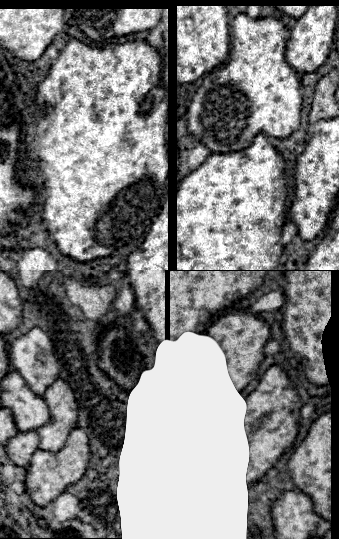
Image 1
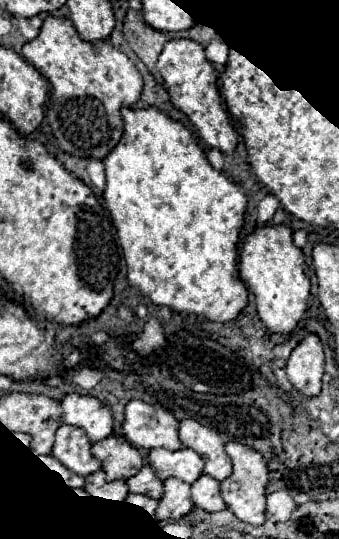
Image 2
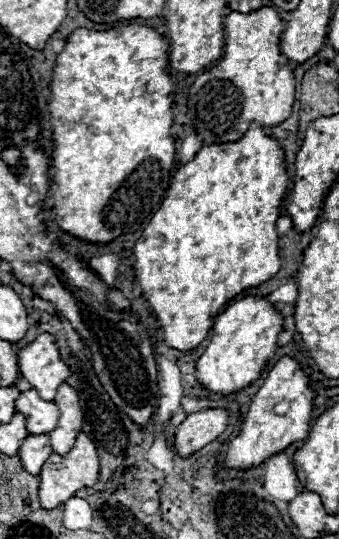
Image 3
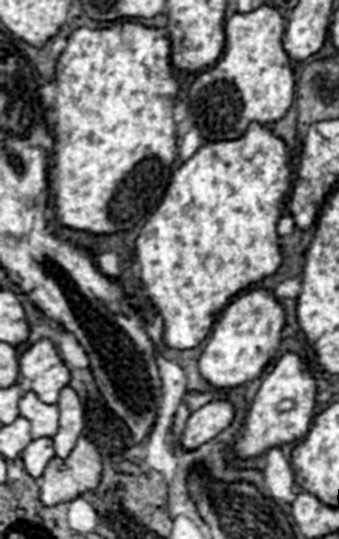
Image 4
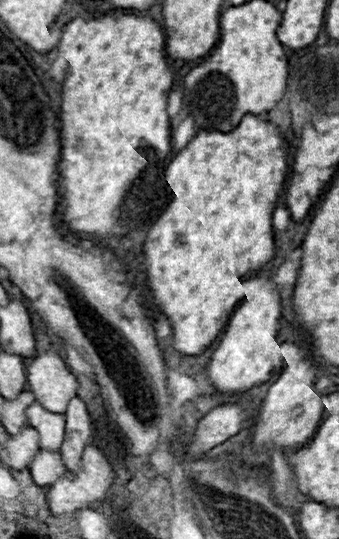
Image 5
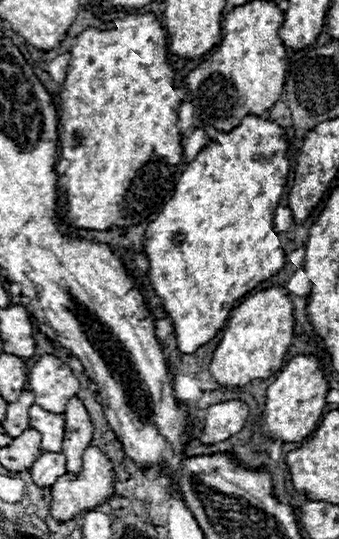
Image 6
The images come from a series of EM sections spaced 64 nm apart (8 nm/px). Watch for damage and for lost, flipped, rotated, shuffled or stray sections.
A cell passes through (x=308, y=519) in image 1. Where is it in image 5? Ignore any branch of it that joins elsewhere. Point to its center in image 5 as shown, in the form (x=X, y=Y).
(x=323, y=526)

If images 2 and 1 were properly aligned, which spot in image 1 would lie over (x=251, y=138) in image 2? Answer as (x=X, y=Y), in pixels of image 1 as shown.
(x=328, y=244)

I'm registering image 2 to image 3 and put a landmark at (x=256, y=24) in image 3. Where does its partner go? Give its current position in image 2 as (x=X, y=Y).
(x=50, y=38)

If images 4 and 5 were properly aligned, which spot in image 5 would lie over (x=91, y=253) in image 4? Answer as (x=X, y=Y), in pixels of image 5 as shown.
(x=97, y=261)

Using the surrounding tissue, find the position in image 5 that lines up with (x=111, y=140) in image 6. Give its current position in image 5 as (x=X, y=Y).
(x=112, y=142)

